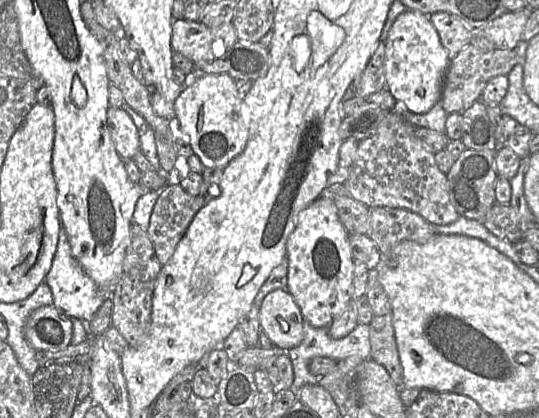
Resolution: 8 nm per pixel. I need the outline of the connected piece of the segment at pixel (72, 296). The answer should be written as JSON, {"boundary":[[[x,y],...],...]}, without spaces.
{"boundary":[[[63,226],[59,231],[57,250],[52,267],[48,272],[45,283],[48,284],[53,295],[53,305],[70,318],[77,318],[87,324],[93,319],[107,296],[112,292],[105,292],[82,269],[72,253],[70,238]]]}

